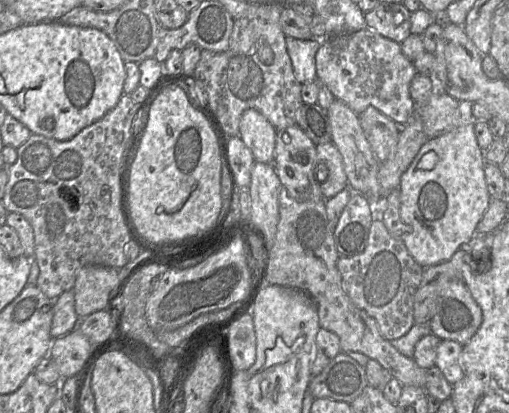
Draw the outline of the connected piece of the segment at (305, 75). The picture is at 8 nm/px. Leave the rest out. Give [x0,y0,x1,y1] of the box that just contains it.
[286,36,321,85]

